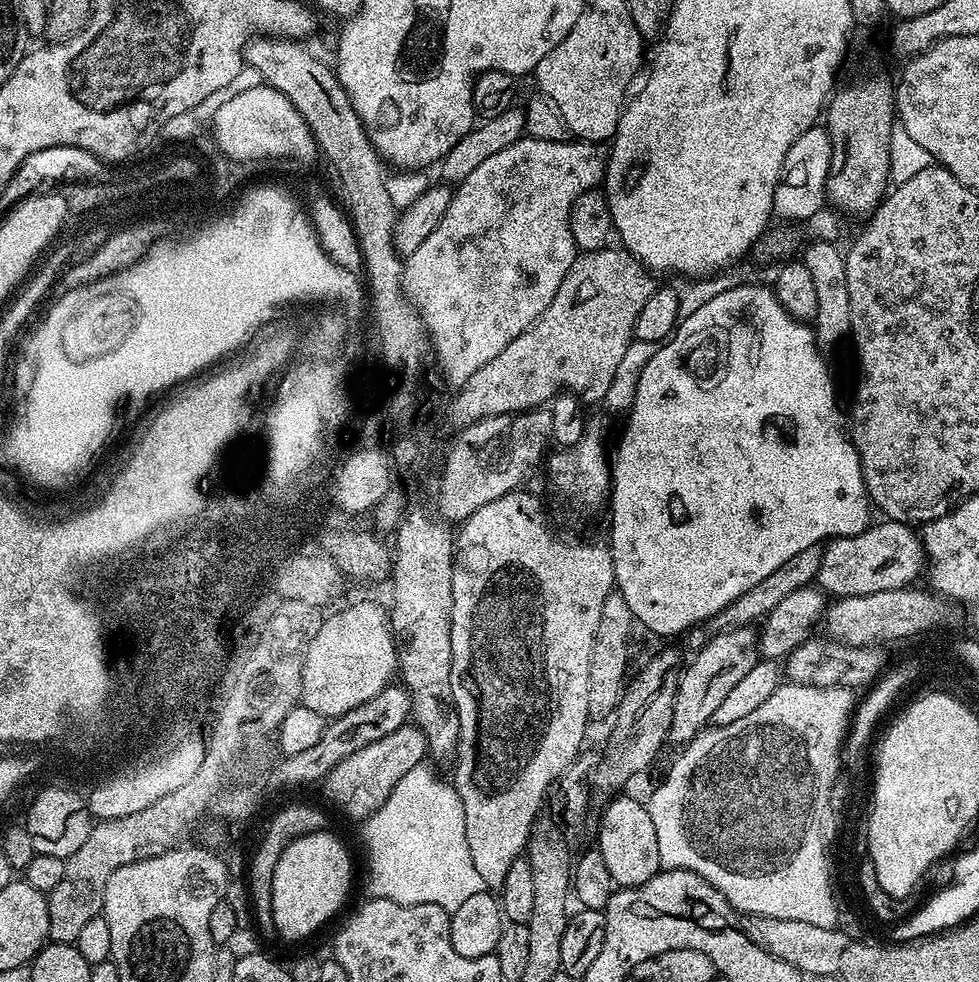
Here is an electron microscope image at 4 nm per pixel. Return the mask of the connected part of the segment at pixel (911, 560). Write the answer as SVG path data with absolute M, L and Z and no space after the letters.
M887 518L881 519L881 524L873 523L865 532L857 536L837 536L834 540L829 540L823 545L820 553L820 565L814 581L815 587L819 588L821 592L827 594L832 598L839 598L841 596L861 596L861 594L878 594L878 590L898 590L899 588L907 588L917 583L916 579L921 579L922 573L926 568L926 557L924 554L924 542L918 535L915 527L900 524L896 520L889 520Z

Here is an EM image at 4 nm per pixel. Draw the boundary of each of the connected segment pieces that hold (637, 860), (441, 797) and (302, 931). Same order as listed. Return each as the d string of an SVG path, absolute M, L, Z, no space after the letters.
M616 794L607 801L604 813L600 816L600 844L598 851L602 854L606 867L610 870L610 878L613 885L620 888L637 888L650 878L654 878L656 873L661 871L662 865L658 854L658 834L654 834L654 822L650 822L650 814L643 803L640 804L628 794Z
M428 762L410 770L390 790L390 798L367 820L363 821L364 844L368 847L368 893L377 900L393 900L399 904L433 904L449 910L461 906L466 898L485 891L482 877L470 862L466 846L466 818L455 787L436 777Z
M331 830L306 834L278 858L272 883L272 917L275 935L284 940L304 940L312 936L348 900L352 888L352 856Z

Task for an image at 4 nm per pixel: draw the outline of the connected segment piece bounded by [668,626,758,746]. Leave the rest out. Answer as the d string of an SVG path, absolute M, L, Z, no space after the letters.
M755 627L726 628L717 631L714 635L716 636L712 637L704 648L697 650L696 657L688 664L688 669L686 664L679 673L674 694L674 714L668 731L668 740L676 743L677 746L687 744L711 721L714 710L718 710L726 694L730 694L730 690L734 690L734 686L738 686L738 682L742 682L742 678L746 678L746 674L750 674L750 670L754 670L758 662L758 632Z

